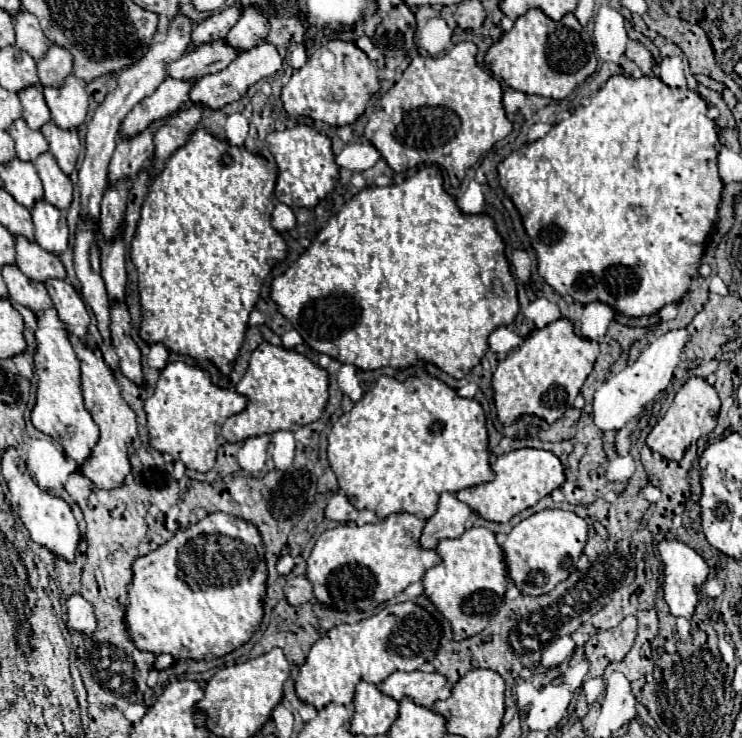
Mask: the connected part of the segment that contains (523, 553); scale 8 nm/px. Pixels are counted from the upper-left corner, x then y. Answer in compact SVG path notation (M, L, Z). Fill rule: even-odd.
M561 509L539 511L515 525L501 545L507 575L523 595L545 595L575 571L575 563L585 547L585 541L587 523L575 513Z

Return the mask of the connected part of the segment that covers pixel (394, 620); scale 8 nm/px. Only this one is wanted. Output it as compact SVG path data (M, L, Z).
M415 603L387 605L377 615L355 625L335 625L313 643L305 663L299 667L295 693L317 711L329 703L349 707L355 685L361 679L379 685L395 671L415 671L419 665L431 661L439 645L439 635L437 621Z

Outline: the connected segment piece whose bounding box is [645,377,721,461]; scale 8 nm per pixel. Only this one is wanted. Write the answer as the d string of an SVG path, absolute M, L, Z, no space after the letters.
M699 377L689 379L675 395L671 407L667 409L667 413L663 415L663 419L651 429L651 433L647 435L647 447L659 455L663 455L665 459L671 461L679 461L683 459L685 451L691 447L691 443L695 443L699 437L709 435L715 425L717 425L717 413L719 413L721 401L717 397L717 391Z

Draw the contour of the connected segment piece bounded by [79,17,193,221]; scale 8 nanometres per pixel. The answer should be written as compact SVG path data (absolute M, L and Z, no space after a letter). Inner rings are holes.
M177 17L169 31L165 41L161 43L153 43L147 47L147 51L143 51L143 57L139 61L135 61L133 65L125 67L119 71L117 77L117 87L105 95L105 99L99 103L97 111L93 113L93 119L87 125L87 151L85 151L85 159L83 165L79 169L79 191L81 191L81 207L83 207L83 215L91 217L91 219L99 219L99 203L103 197L103 191L107 187L107 167L111 161L111 155L115 151L117 139L119 139L119 127L123 123L123 119L127 117L127 113L139 103L143 101L147 95L151 95L155 91L155 87L159 87L159 83L163 83L165 79L165 67L173 61L179 59L181 55L187 53L189 49L189 41L191 41L191 31L193 25L185 19L185 17Z

